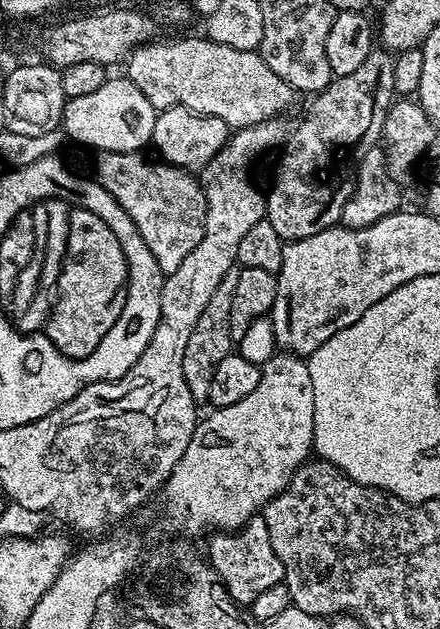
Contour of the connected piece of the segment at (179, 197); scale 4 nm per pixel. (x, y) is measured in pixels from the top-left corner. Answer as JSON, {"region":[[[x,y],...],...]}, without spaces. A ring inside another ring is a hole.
{"region":[[[142,151],[95,152],[93,176],[123,207],[125,214],[133,218],[141,238],[145,238],[149,250],[153,250],[157,266],[166,274],[177,270],[185,254],[201,242],[207,217],[207,196],[202,183],[192,173],[166,162],[150,164],[143,155]]]}

